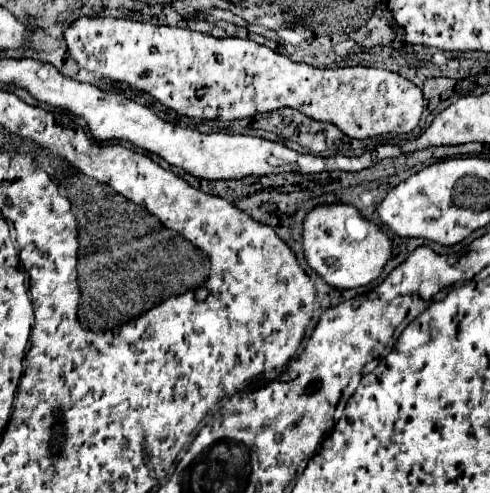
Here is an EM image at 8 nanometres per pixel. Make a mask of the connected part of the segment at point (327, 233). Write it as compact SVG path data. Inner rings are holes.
M322 204L308 212L306 220L302 222L302 248L306 264L332 288L336 290L352 290L370 284L376 280L384 268L384 264L390 258L392 242L390 236L382 232L380 224L366 220L354 206L348 204Z

